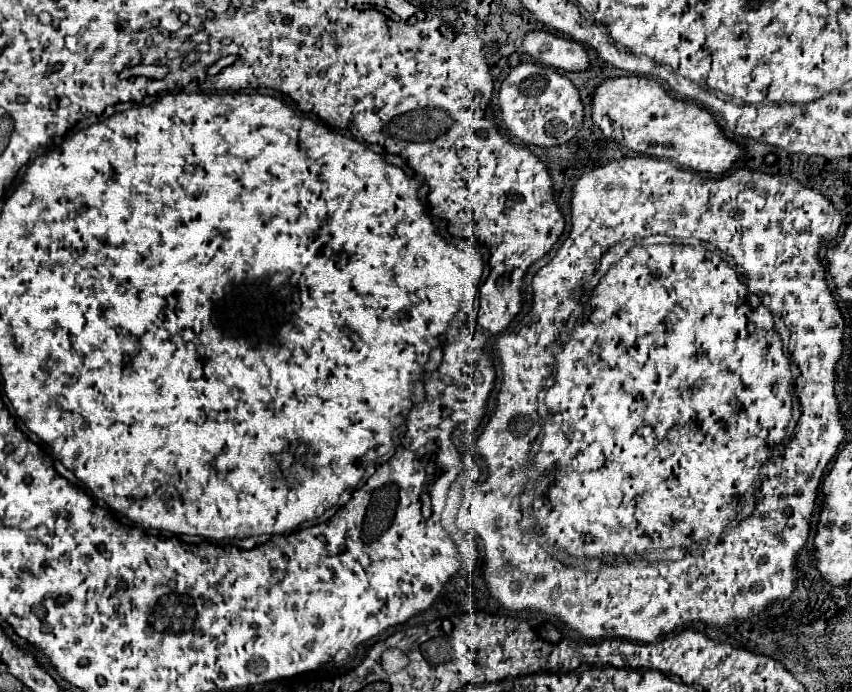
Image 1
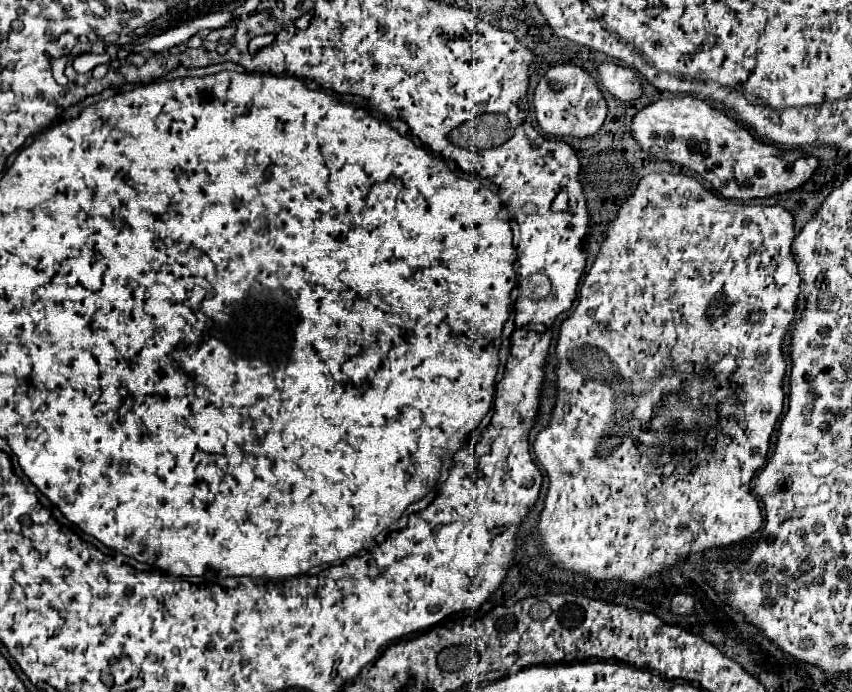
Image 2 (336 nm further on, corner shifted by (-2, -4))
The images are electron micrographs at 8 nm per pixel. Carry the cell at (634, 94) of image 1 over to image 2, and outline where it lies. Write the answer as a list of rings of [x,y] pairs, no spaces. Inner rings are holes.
[[[689,95],[649,103],[633,117],[631,133],[643,151],[697,171],[729,201],[771,197],[795,189],[805,183],[819,165],[817,157],[759,143],[723,111]]]

